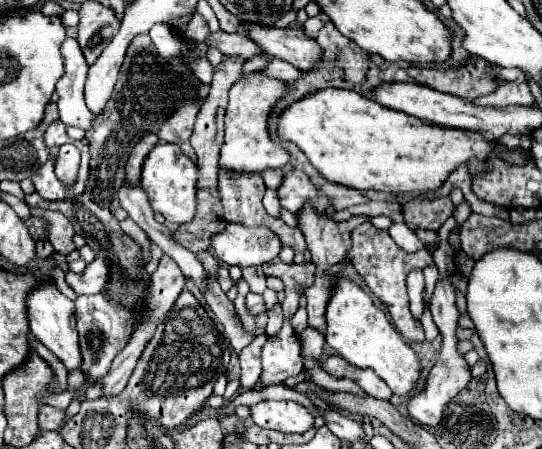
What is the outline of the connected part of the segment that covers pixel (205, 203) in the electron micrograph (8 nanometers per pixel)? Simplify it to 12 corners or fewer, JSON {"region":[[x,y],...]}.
{"region":[[240,57],[222,61],[192,133],[198,207],[174,233],[192,253],[226,227],[218,159]]}

